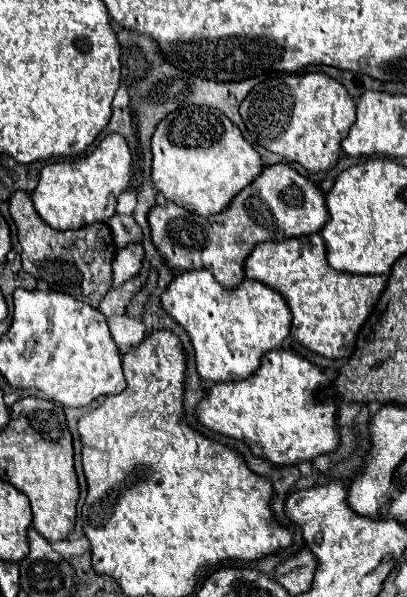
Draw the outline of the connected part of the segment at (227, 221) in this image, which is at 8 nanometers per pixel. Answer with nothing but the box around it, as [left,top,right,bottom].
[148,164,328,290]

